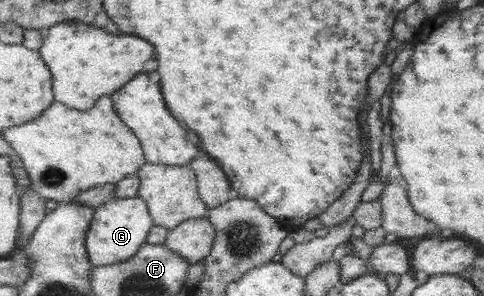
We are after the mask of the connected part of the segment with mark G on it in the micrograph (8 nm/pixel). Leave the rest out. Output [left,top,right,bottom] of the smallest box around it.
[86,196,155,266]

